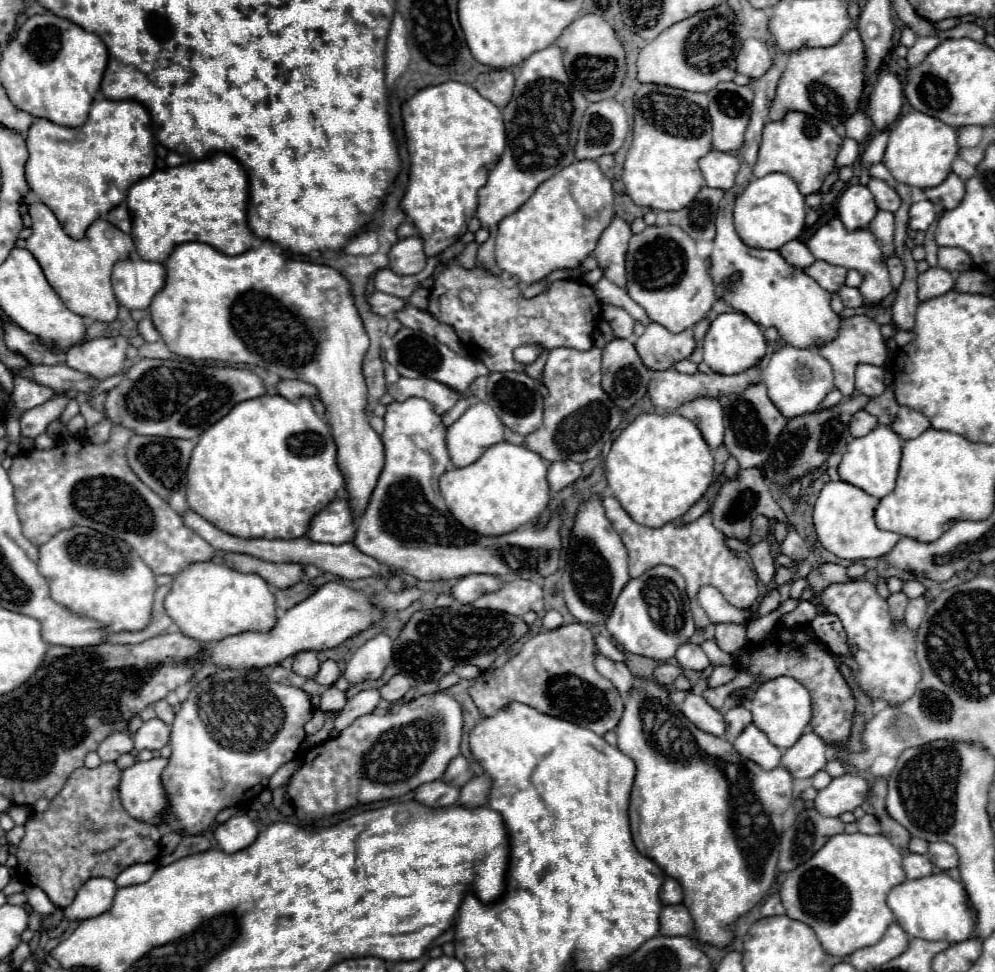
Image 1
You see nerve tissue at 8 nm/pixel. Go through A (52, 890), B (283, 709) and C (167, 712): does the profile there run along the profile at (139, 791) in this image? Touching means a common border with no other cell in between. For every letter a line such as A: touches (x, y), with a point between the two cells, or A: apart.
A: touches (126, 809)
B: touches (166, 792)
C: apart

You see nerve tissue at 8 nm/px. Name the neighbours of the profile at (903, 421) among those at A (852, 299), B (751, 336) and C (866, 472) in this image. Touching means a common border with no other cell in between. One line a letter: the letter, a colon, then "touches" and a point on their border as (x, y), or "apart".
A: apart
B: apart
C: touches (895, 432)

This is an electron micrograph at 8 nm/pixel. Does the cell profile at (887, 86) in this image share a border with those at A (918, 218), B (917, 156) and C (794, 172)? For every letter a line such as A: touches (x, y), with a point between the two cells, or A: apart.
A: apart
B: touches (895, 120)
C: apart

